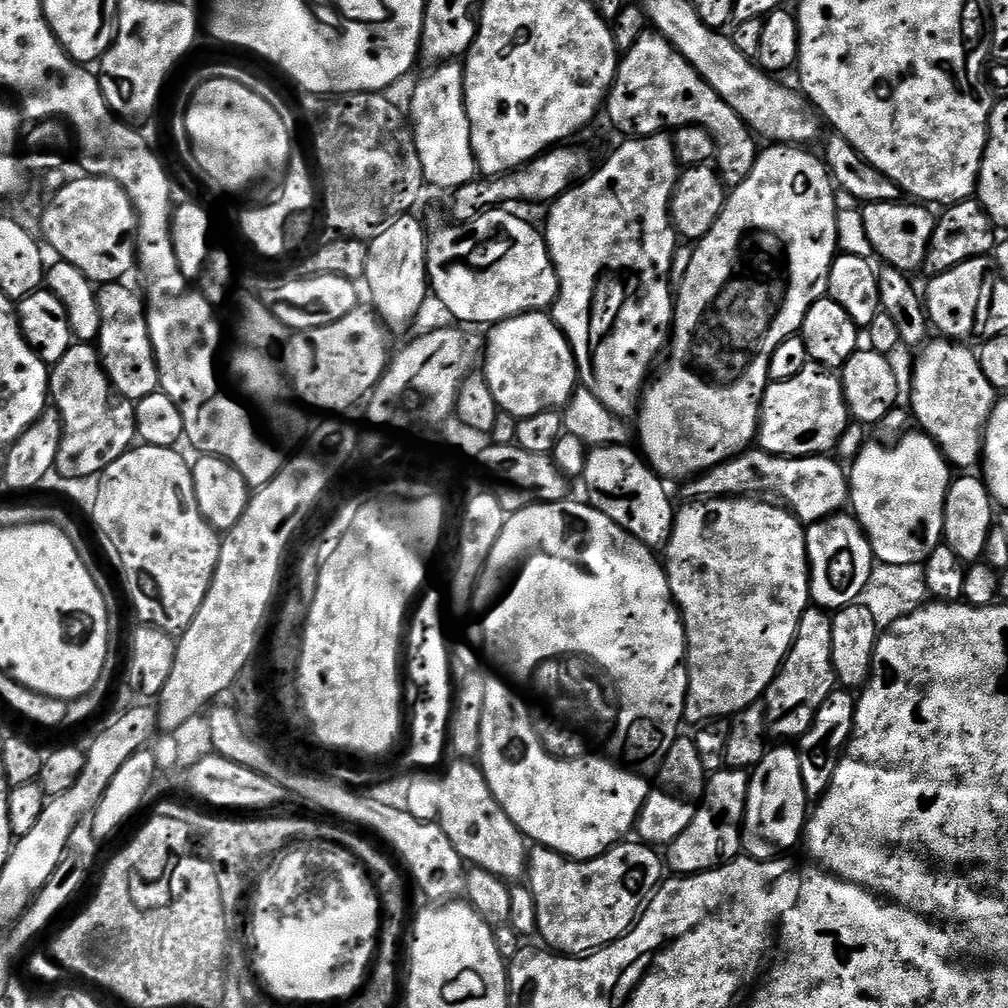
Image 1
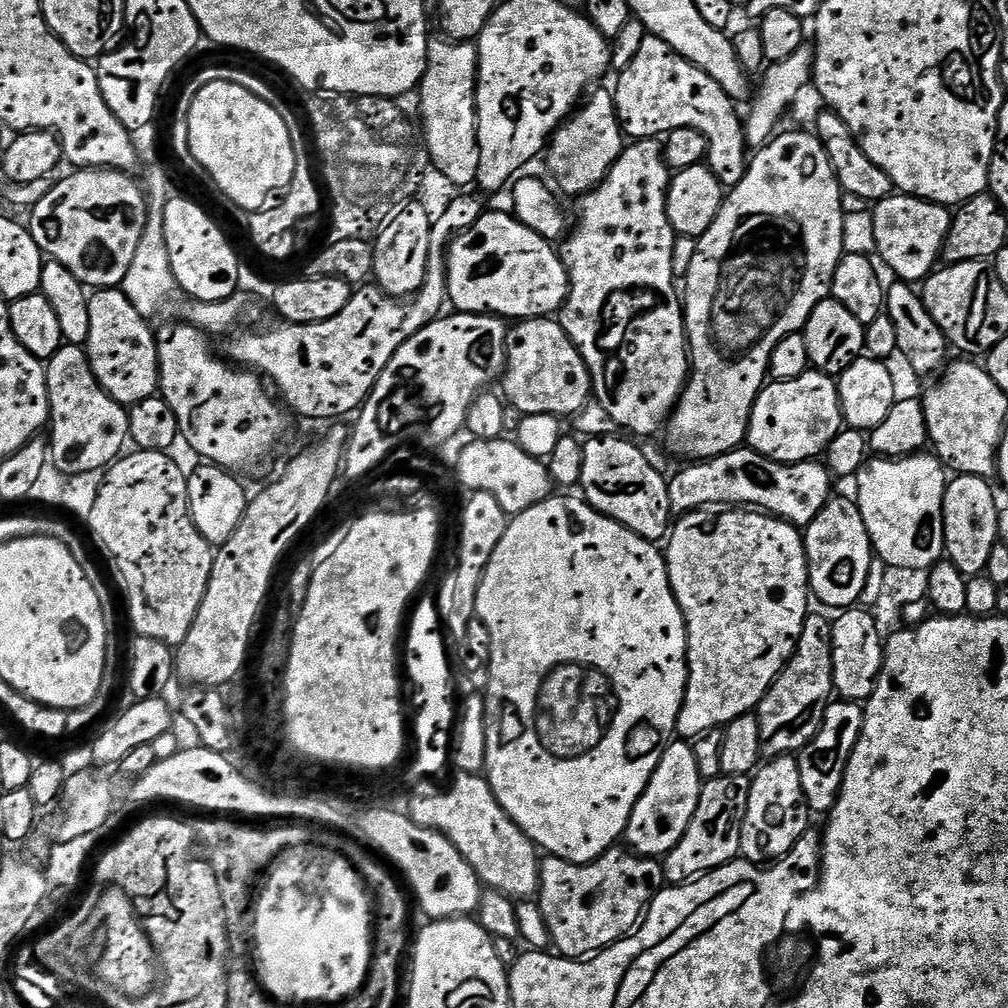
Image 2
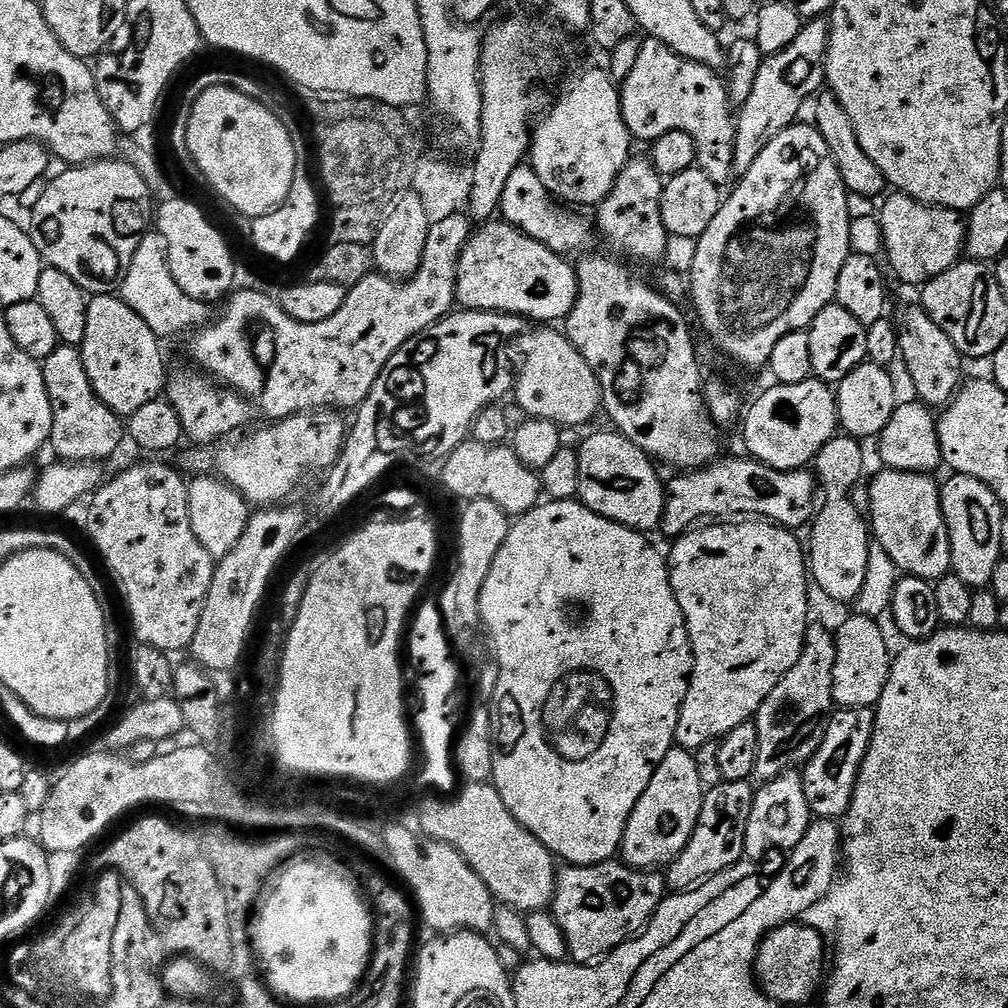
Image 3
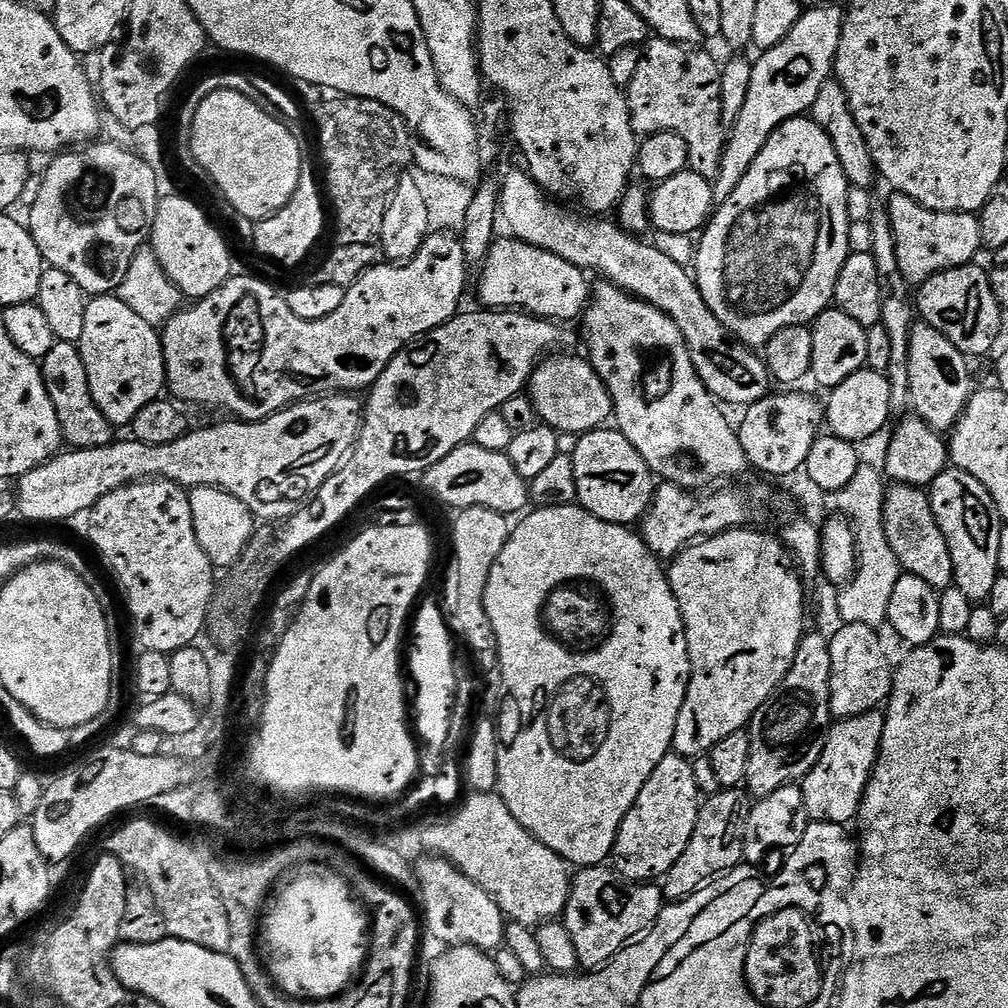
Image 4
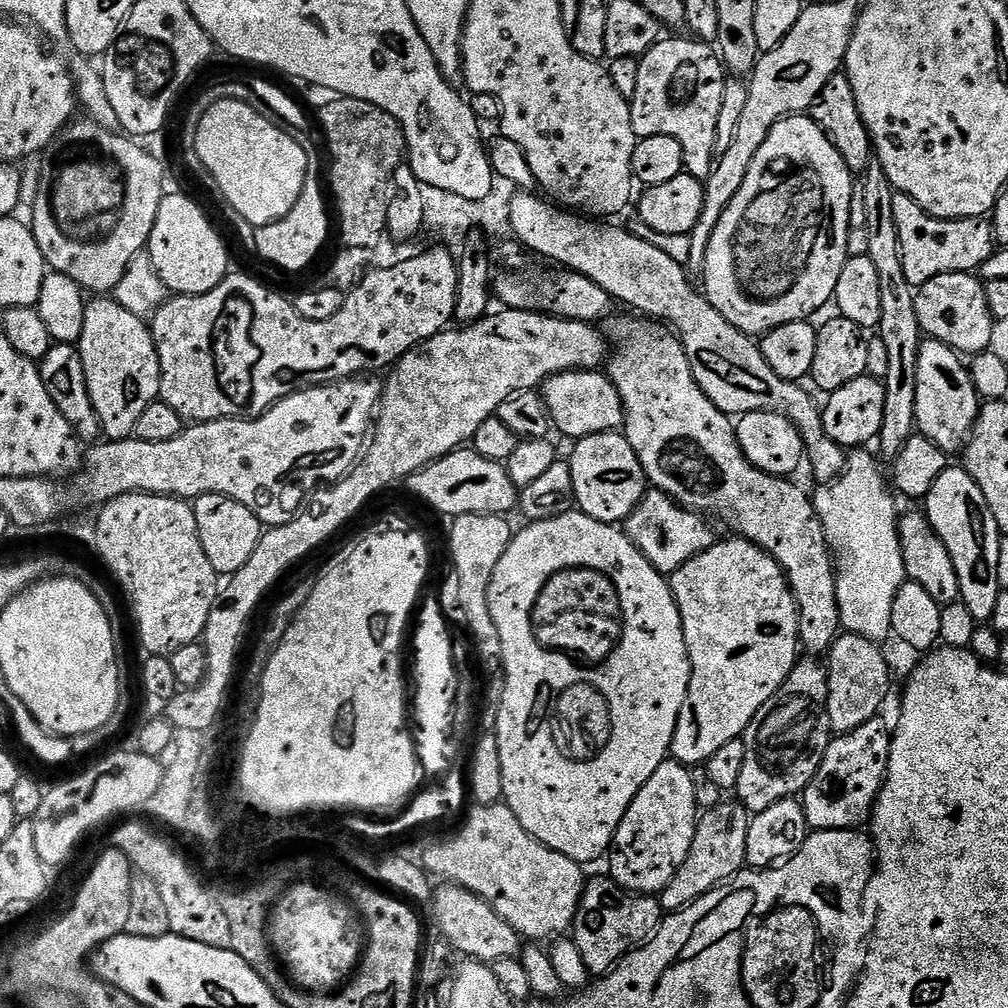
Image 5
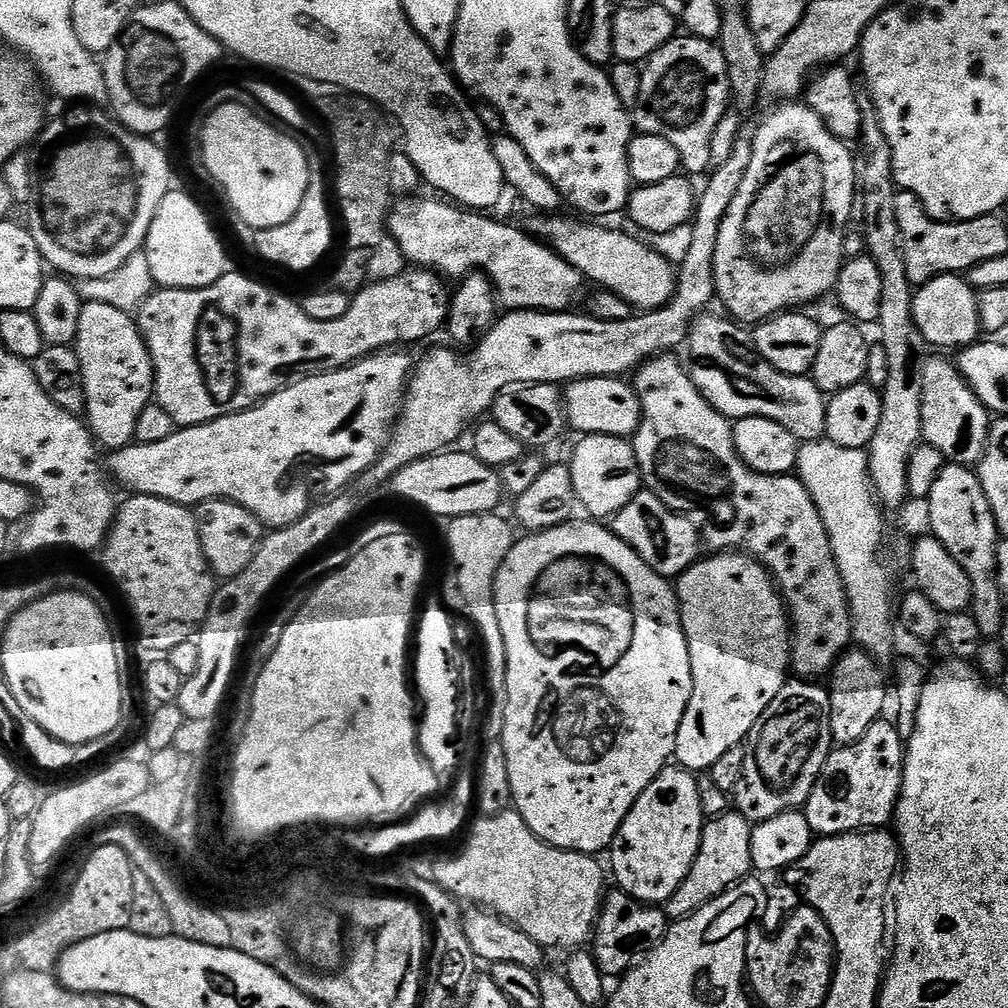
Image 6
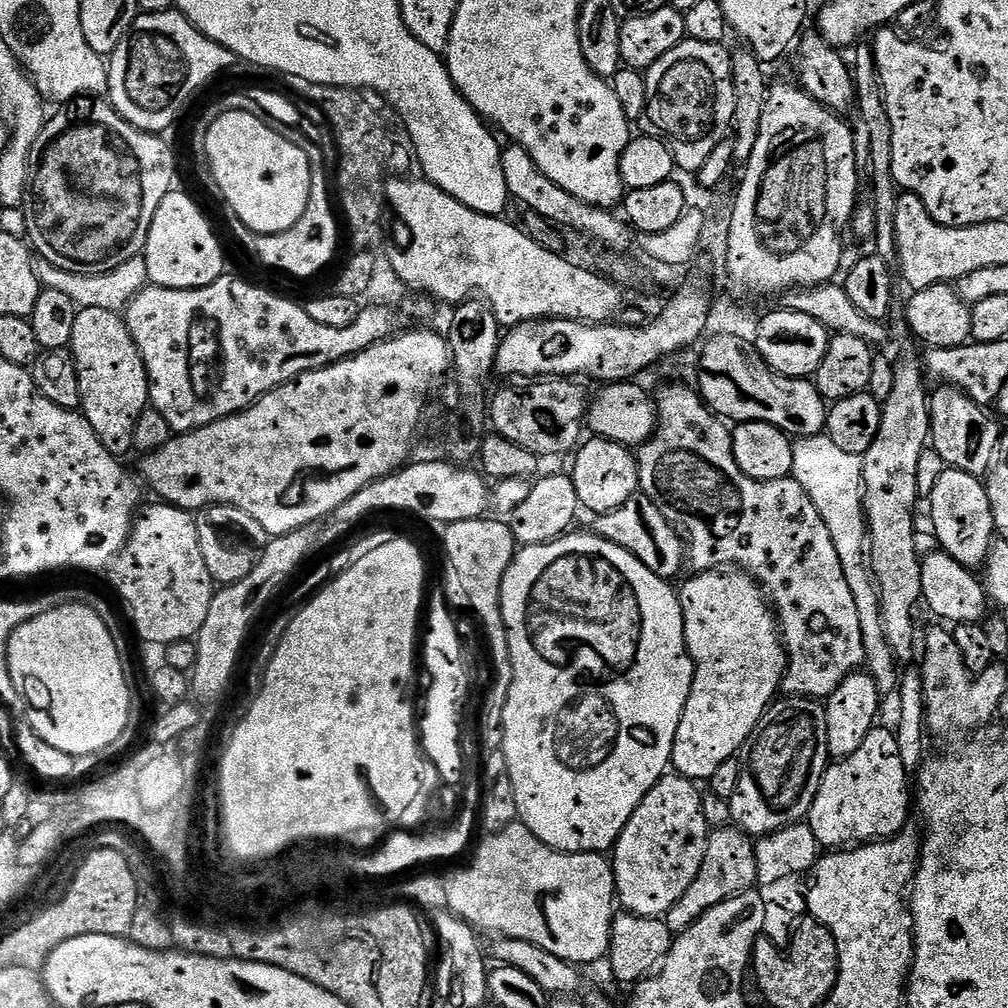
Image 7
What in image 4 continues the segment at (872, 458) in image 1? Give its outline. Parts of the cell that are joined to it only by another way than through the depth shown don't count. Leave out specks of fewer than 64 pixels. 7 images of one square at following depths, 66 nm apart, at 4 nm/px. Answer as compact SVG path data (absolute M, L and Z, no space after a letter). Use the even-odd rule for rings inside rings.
M905 484L889 487L884 498L884 525L890 546L905 573L922 578L923 582L928 582L937 590L953 587L950 550L934 518L932 502L925 489Z

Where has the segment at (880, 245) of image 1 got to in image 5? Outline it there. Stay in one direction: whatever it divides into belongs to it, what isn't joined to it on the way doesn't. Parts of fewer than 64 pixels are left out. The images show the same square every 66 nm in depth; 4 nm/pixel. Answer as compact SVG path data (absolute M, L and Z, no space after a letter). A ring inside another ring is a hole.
M896 192L894 198L894 222L898 225L898 242L902 246L906 282L910 282L913 289L930 282L930 278L938 278L938 274L975 273L998 248L991 219L971 216L965 220L939 220L922 210L914 198L901 192Z

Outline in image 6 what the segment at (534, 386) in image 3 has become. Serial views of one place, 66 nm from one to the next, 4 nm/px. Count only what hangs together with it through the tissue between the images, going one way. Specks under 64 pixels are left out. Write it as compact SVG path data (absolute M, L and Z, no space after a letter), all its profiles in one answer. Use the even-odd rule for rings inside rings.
M599 376L574 380L563 389L564 411L569 427L584 436L631 438L640 425L640 399L627 379Z

